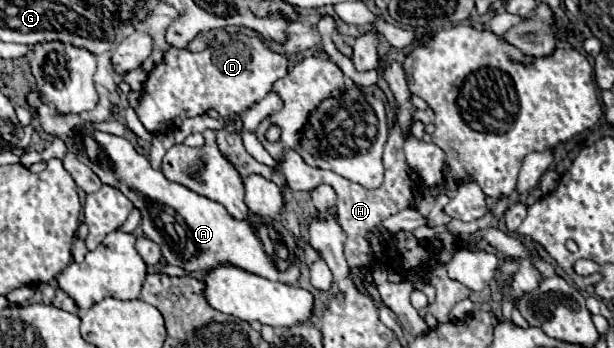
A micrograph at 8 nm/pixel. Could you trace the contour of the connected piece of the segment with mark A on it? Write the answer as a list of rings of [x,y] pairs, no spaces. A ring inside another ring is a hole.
[[[28,91],[26,103],[38,113],[38,121],[48,135],[60,137],[68,153],[76,155],[76,159],[84,165],[92,167],[102,183],[120,187],[120,191],[134,203],[134,207],[140,209],[142,231],[150,241],[160,245],[168,265],[178,265],[194,275],[202,275],[218,265],[234,265],[264,279],[288,285],[294,285],[300,277],[300,257],[296,255],[296,243],[280,221],[254,213],[246,219],[234,219],[220,203],[204,199],[202,195],[188,191],[188,187],[180,187],[178,183],[168,181],[162,171],[152,169],[148,159],[138,153],[126,137],[96,131],[92,123],[82,121],[80,115],[58,113],[52,103],[44,101],[42,93],[38,91]],[[262,227],[272,227],[278,233],[278,245],[284,247],[286,255],[278,253],[276,247],[274,255],[266,253],[264,243],[260,241]]]

